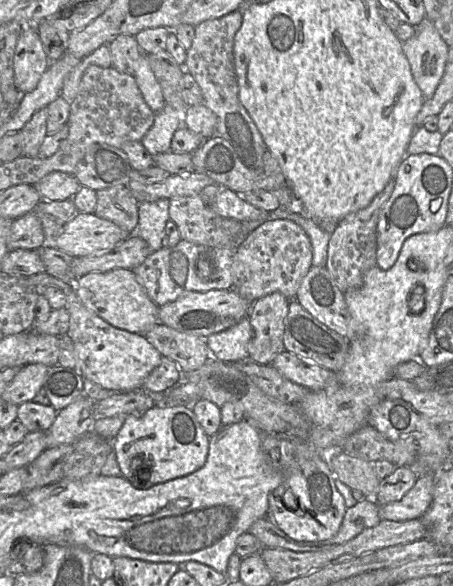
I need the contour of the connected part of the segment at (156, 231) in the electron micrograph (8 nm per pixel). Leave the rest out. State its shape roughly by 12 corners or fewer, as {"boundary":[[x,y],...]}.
{"boundary":[[169,199],[138,203],[136,235],[162,248]]}

